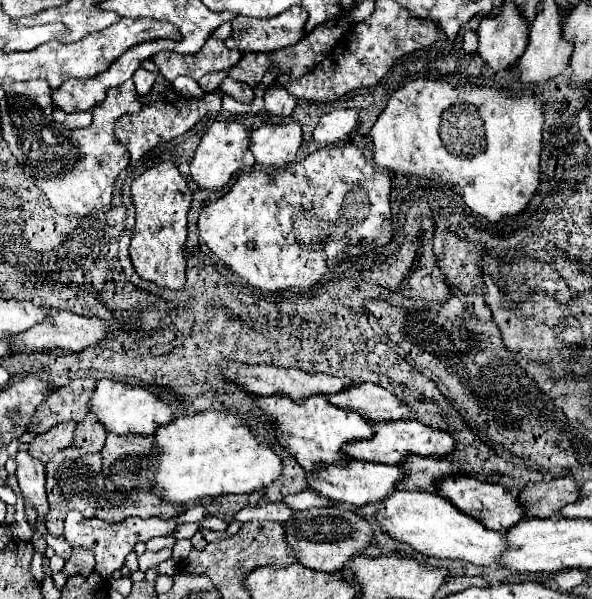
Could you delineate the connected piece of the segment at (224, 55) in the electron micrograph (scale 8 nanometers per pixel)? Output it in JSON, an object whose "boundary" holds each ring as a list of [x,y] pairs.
{"boundary":[[[230,22],[222,24],[196,54],[178,54],[178,52],[158,52],[150,60],[158,66],[160,74],[172,82],[178,76],[190,76],[200,80],[208,72],[230,70],[242,58],[242,52],[226,48],[224,40],[232,32]]]}

